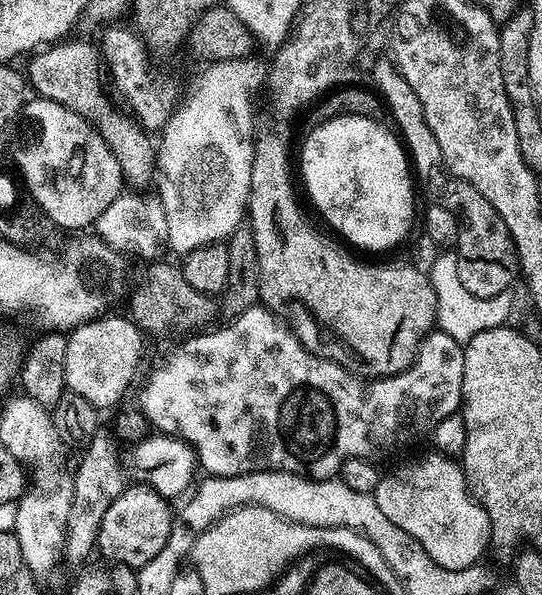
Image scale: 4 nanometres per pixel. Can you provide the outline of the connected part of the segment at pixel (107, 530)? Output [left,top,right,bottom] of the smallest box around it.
[96,487,172,571]

